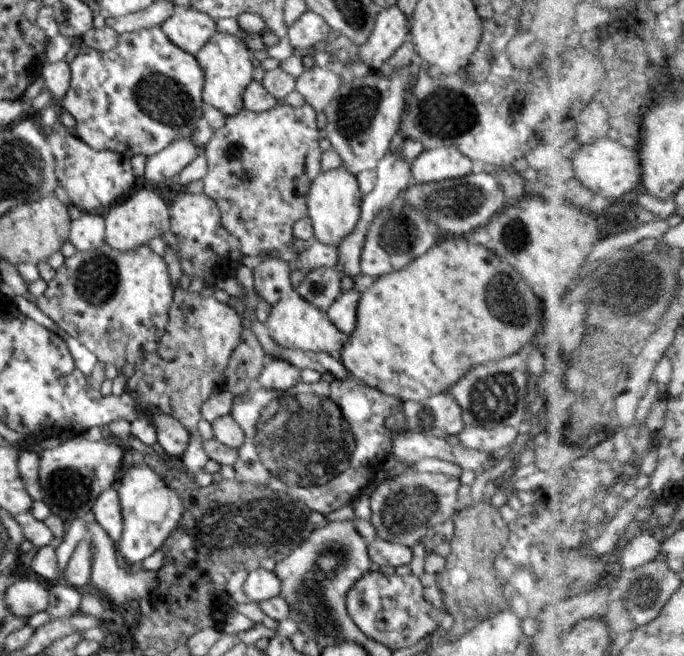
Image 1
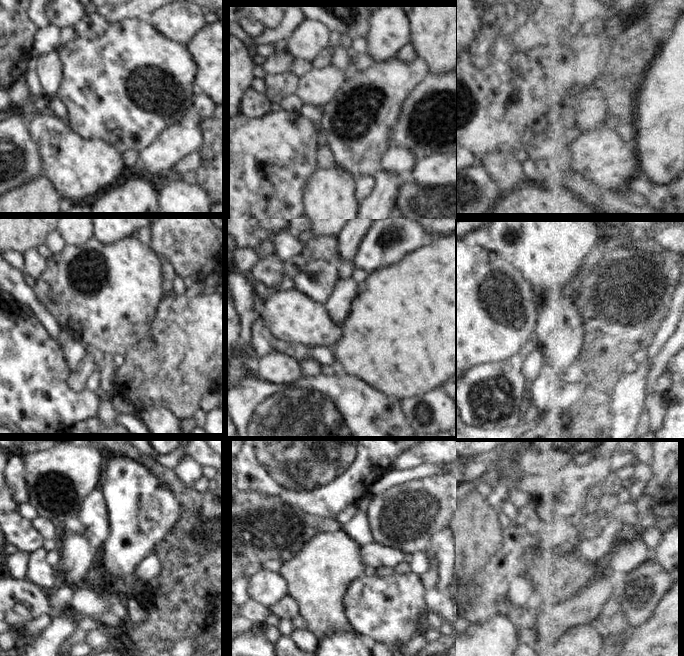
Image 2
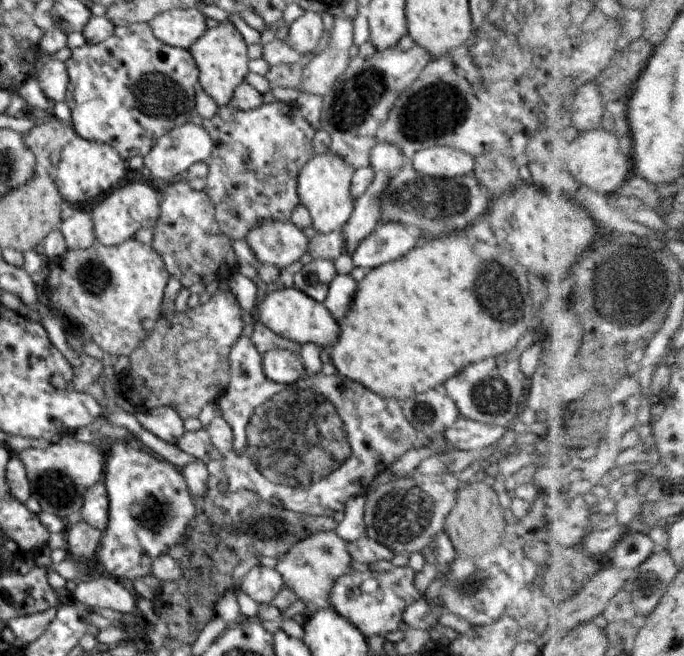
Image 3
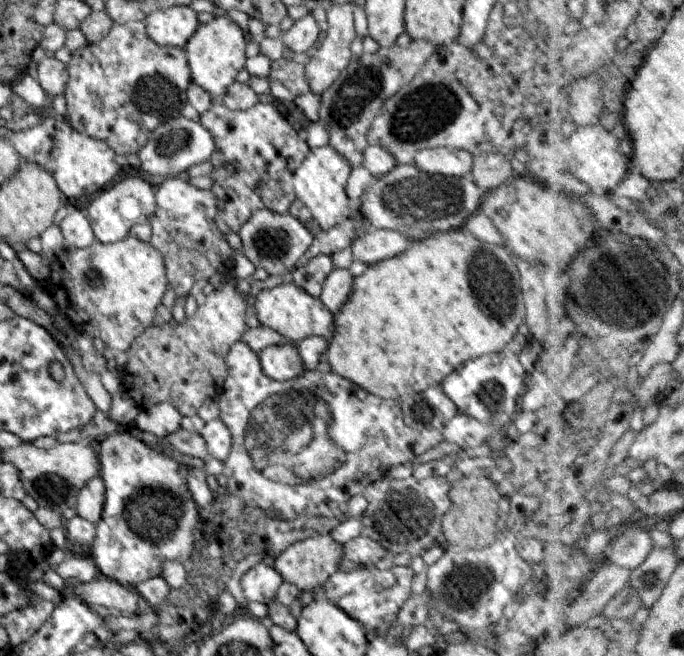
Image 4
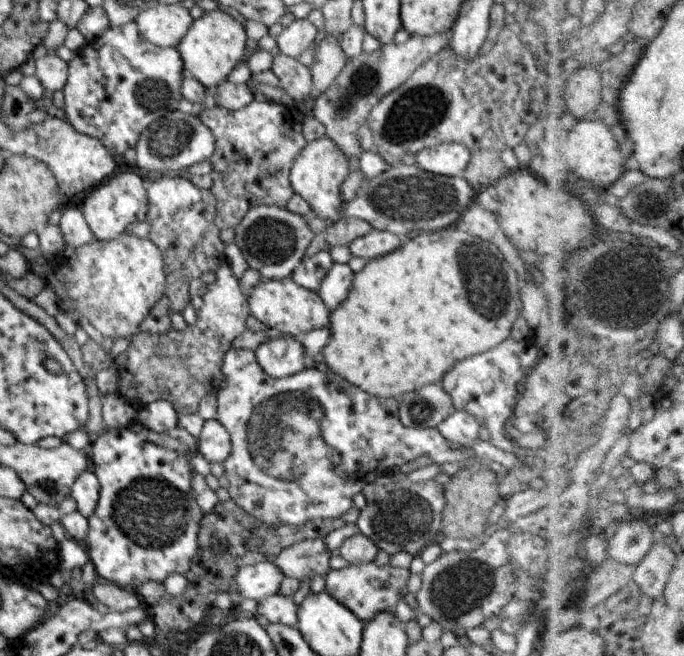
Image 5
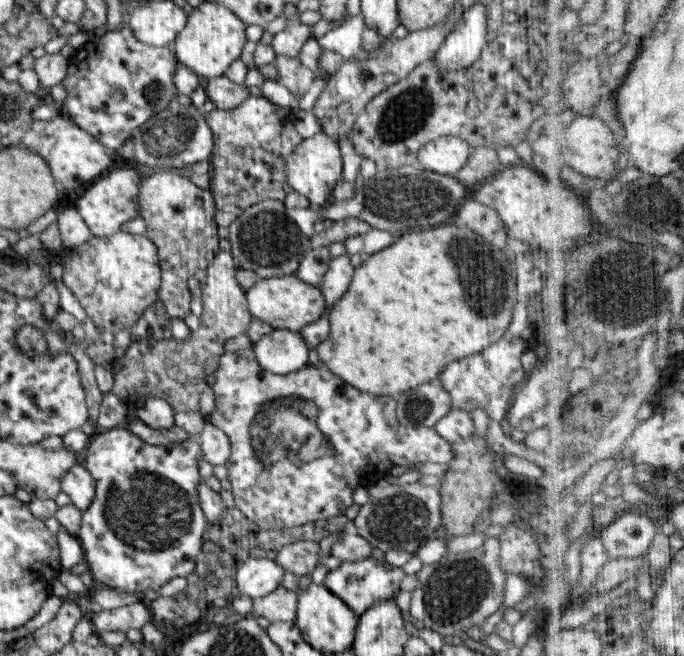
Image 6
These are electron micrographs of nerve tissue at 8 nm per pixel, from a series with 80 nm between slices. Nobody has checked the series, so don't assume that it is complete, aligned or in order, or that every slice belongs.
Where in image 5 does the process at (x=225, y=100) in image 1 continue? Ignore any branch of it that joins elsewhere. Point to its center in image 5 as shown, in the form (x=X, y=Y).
(x=216, y=43)

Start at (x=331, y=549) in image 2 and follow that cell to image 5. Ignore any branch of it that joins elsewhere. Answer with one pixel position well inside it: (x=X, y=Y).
(x=303, y=561)

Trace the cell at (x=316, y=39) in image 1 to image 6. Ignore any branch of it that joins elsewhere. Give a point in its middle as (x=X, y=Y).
(x=290, y=42)

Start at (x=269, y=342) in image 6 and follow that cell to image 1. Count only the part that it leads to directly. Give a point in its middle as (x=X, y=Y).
(x=277, y=374)

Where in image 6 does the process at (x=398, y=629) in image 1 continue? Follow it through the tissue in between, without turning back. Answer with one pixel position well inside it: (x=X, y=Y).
(x=360, y=585)

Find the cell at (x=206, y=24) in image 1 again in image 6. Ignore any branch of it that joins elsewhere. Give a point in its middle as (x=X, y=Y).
(x=160, y=23)

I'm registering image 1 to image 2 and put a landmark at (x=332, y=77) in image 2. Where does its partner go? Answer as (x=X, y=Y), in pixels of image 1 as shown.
(x=331, y=71)

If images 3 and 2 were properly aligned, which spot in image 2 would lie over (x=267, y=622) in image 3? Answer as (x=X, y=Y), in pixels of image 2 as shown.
(x=270, y=625)

